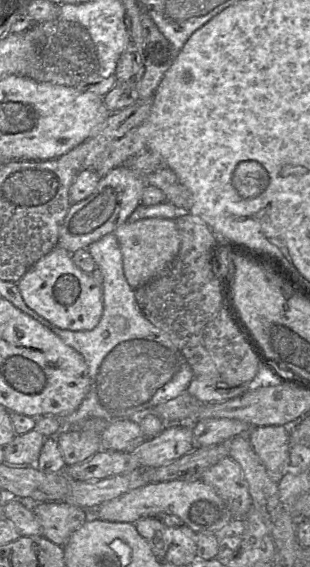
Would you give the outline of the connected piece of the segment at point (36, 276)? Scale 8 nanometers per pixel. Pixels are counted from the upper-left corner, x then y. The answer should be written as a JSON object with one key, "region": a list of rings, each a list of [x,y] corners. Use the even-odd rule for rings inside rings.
{"region":[[[55,246],[51,252],[36,262],[19,280],[18,288],[26,305],[52,325],[71,331],[89,331],[94,329],[103,314],[103,289],[91,274],[83,272],[72,261],[72,254]]]}

